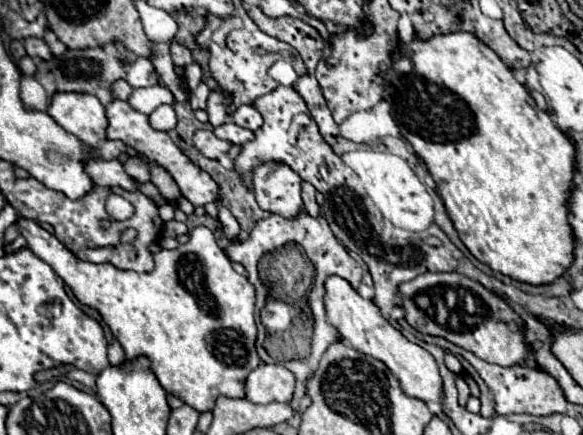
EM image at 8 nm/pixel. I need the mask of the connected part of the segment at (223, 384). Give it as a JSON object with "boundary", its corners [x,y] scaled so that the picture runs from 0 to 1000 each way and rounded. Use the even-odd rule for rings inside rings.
{"boundary":[[[31,499],[27,526],[45,549],[48,568],[110,641],[137,697],[172,715],[192,770],[206,779],[220,825],[233,816],[257,821],[261,853],[268,857],[285,903],[295,903],[336,945],[360,945],[377,908],[395,917],[415,917],[422,908],[422,867],[446,839],[446,821],[439,811],[443,756],[436,733],[439,669],[419,632],[398,618],[391,591],[374,568],[360,526],[336,522],[326,531],[322,559],[302,572],[274,572],[264,582],[264,618],[254,628],[202,618],[192,605],[137,600],[89,536],[72,526],[55,503]]]}

